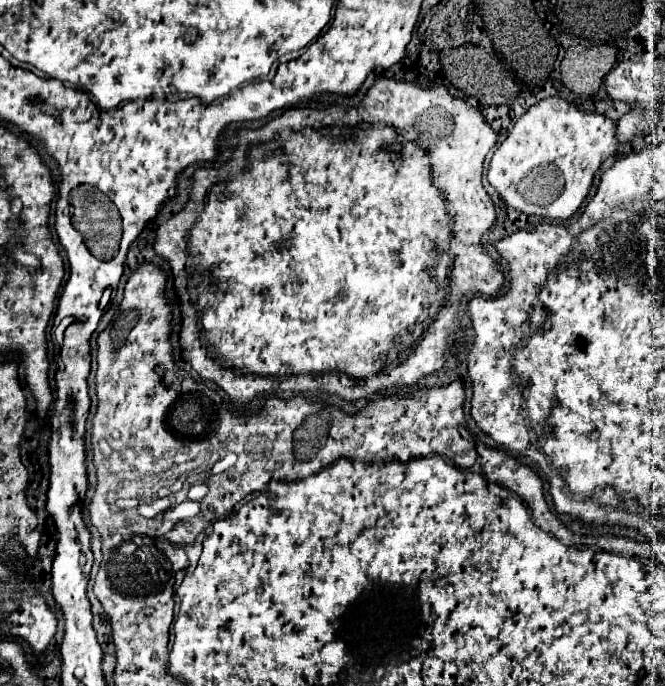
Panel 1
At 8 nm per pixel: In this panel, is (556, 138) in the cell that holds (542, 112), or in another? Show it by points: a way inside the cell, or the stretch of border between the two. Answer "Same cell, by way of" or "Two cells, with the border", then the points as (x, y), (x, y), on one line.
Same cell, by way of (558, 136)

